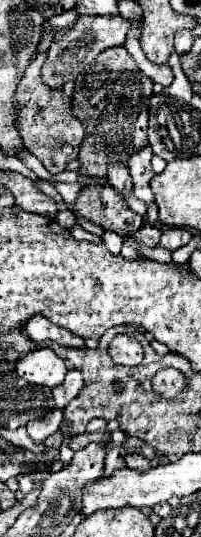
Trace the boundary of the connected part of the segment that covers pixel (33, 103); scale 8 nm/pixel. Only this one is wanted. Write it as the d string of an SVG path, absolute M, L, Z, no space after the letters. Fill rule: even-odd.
M40 53L32 65L26 69L26 75L22 83L18 85L16 101L20 103L20 119L18 119L18 131L22 133L22 139L26 143L26 149L34 153L44 167L50 173L62 173L66 171L66 165L78 157L80 143L84 141L84 125L74 117L72 113L72 95L62 93L60 89L52 89L42 81L42 63L46 59L46 53Z

